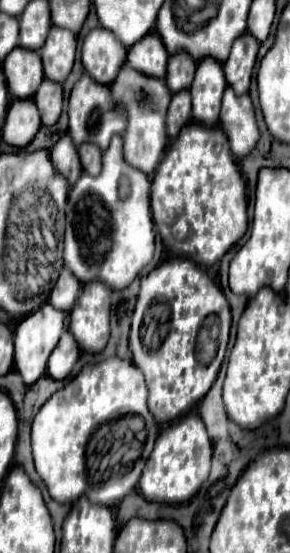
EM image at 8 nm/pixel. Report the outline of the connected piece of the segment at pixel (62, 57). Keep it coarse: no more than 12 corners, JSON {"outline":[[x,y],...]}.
{"outline":[[51,27],[39,49],[47,79],[65,81],[75,61],[71,31]]}

